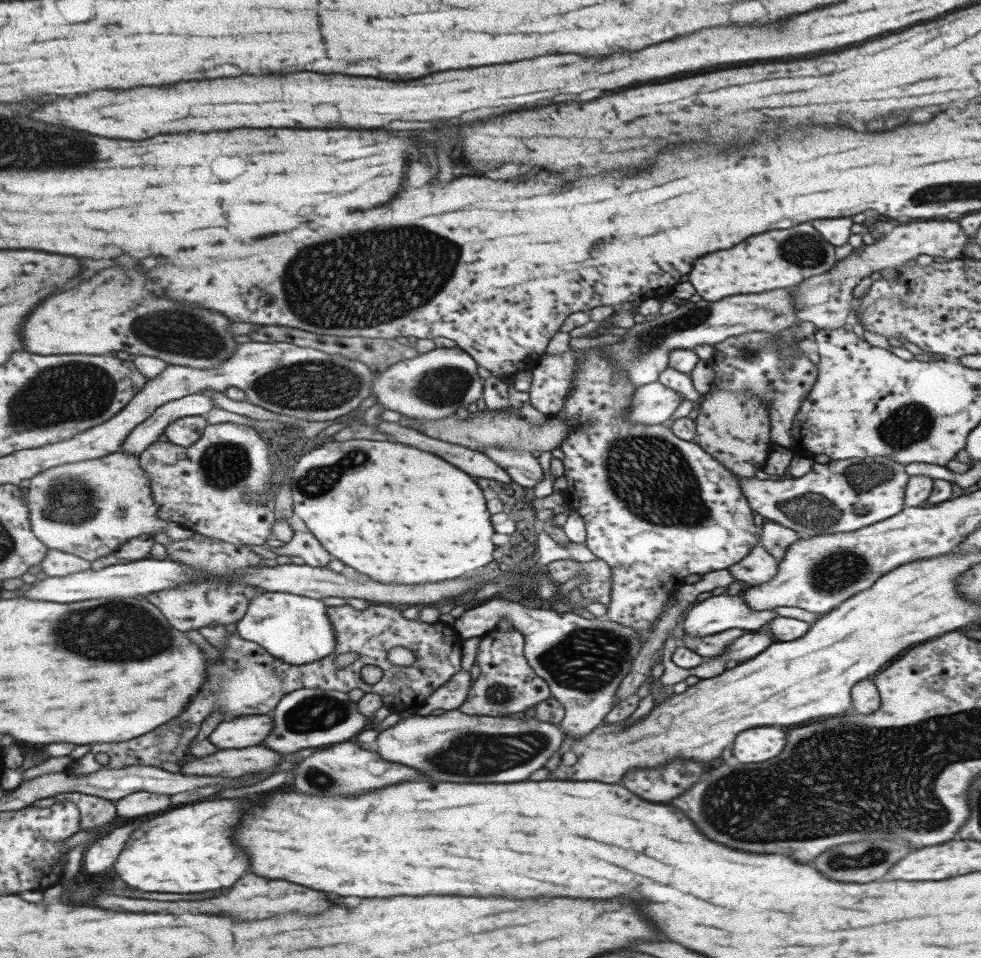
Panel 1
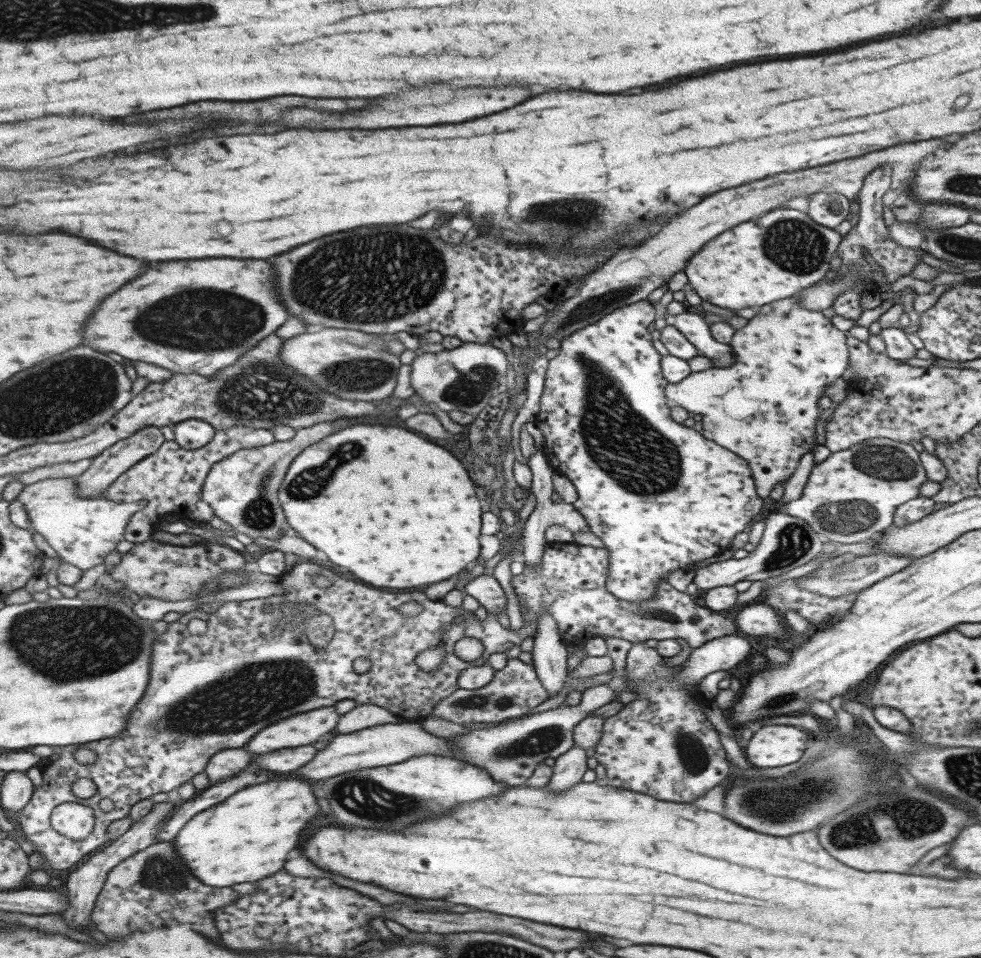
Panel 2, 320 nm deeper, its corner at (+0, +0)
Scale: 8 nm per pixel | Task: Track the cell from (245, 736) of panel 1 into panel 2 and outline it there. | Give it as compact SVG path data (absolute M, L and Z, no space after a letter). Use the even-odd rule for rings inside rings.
M331 706L303 712L303 714L279 720L277 724L271 724L261 732L257 732L249 740L247 750L255 754L263 754L279 748L313 744L317 738L333 730L335 722L337 722L337 712Z

